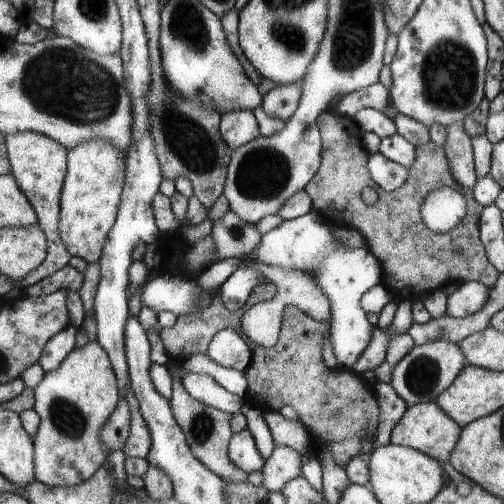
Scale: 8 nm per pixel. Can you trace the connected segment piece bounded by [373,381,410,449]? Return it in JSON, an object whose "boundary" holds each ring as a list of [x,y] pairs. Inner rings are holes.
{"boundary":[[[376,381],[373,388],[380,400],[380,423],[375,430],[373,449],[391,443],[394,426],[399,424],[409,406],[389,383]]]}

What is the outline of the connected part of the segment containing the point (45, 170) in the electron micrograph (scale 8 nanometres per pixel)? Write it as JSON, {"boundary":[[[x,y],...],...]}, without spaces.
{"boundary":[[[23,131],[7,136],[7,146],[13,165],[13,174],[17,177],[20,187],[27,194],[32,204],[39,213],[39,224],[44,228],[49,239],[49,256],[45,264],[42,264],[31,275],[26,276],[21,286],[27,289],[30,286],[52,276],[66,265],[70,265],[73,255],[63,240],[61,234],[61,221],[63,212],[63,193],[69,174],[69,156],[71,151],[62,142],[50,136],[33,132]]]}

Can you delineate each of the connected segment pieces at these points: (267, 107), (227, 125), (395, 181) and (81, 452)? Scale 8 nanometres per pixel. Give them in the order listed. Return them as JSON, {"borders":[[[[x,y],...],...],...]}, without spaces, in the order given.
{"borders":[[[[302,80],[292,84],[275,86],[264,96],[262,110],[268,116],[288,121],[298,109],[302,97]]],[[[236,108],[230,113],[222,114],[219,132],[223,140],[230,144],[233,153],[260,135],[259,125],[252,110],[246,108]]],[[[373,153],[368,160],[368,171],[372,181],[384,191],[394,191],[407,180],[409,170],[400,164],[387,160],[382,154]]],[[[93,335],[89,339],[89,343],[83,348],[77,347],[69,356],[64,360],[64,363],[57,370],[47,372],[44,381],[35,389],[35,410],[41,415],[43,419],[40,433],[35,438],[35,452],[37,459],[37,480],[44,482],[45,484],[51,485],[52,487],[76,487],[77,485],[83,484],[85,481],[92,479],[107,463],[110,459],[113,446],[106,444],[102,438],[103,430],[107,427],[107,423],[113,418],[116,410],[123,401],[124,392],[119,386],[119,379],[115,370],[115,365],[112,363],[111,355],[108,350],[99,342],[98,338]]]]}

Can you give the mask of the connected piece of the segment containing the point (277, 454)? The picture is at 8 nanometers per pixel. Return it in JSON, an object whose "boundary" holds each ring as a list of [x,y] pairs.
{"boundary":[[[276,445],[273,456],[263,467],[263,488],[272,493],[281,493],[290,480],[301,476],[302,454],[289,447]]]}

